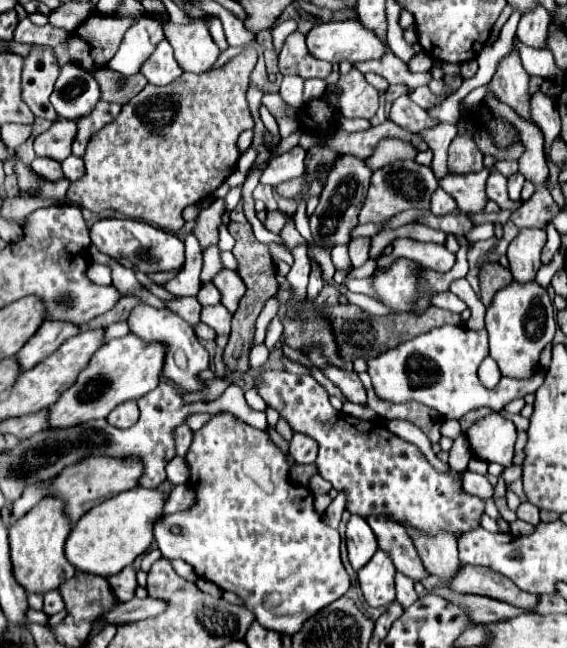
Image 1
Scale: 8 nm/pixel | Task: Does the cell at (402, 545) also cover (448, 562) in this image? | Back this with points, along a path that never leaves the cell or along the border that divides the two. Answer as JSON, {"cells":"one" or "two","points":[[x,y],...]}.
{"cells":"two","points":[[404,526],[408,531],[409,537],[413,540],[413,545],[428,573]]}

